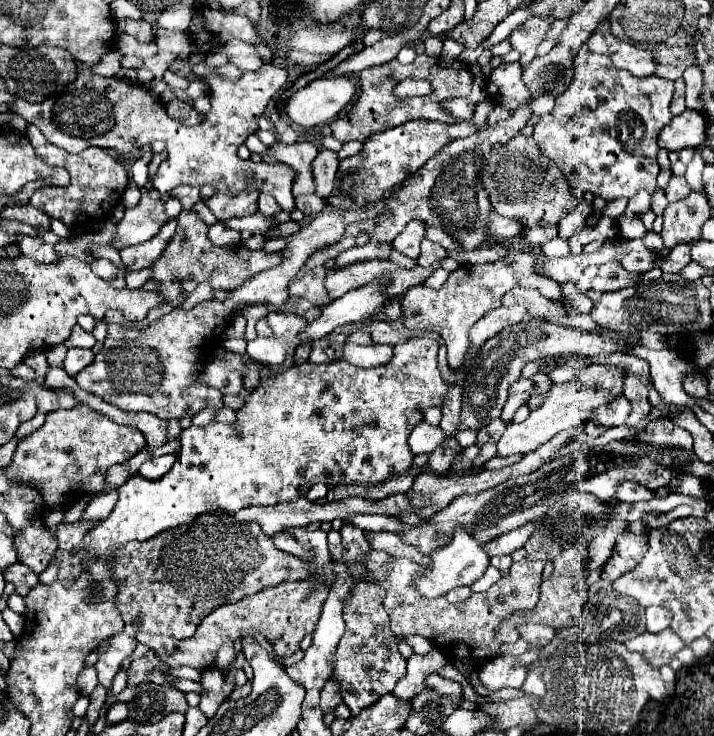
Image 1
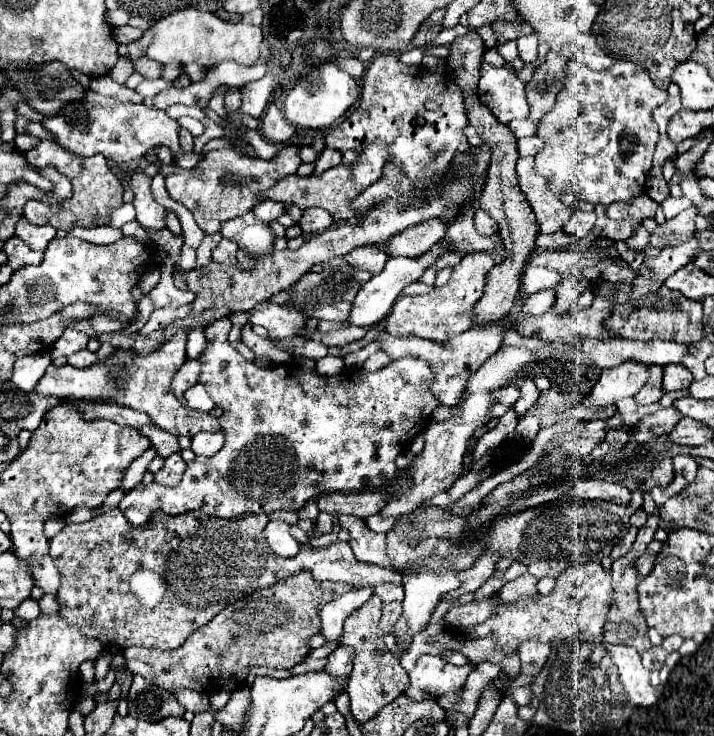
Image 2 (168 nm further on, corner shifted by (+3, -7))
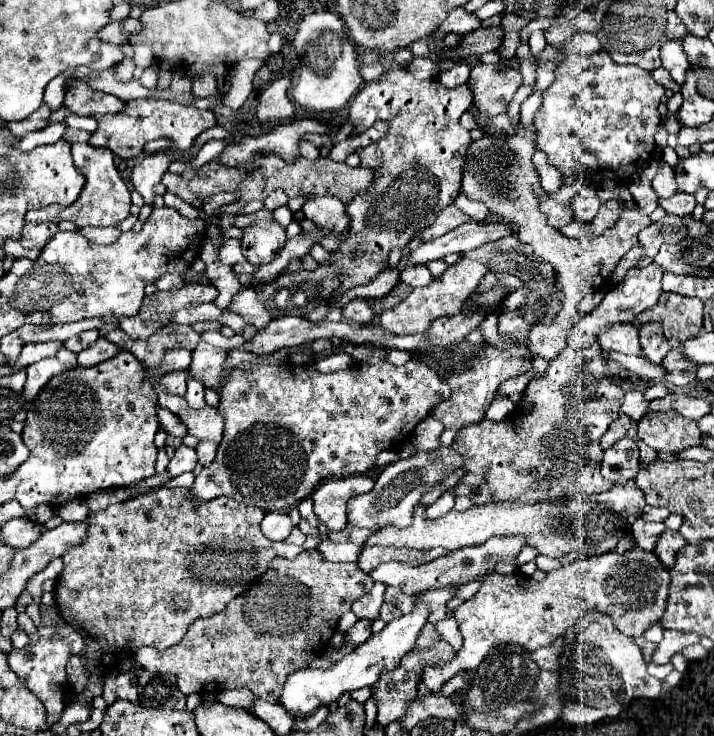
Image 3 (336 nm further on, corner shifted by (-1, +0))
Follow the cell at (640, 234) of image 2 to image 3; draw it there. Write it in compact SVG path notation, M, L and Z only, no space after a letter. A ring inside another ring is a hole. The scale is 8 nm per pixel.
M634 324L608 326L600 336L600 344L604 350L616 350L630 356L642 356L642 348L638 342L638 328Z

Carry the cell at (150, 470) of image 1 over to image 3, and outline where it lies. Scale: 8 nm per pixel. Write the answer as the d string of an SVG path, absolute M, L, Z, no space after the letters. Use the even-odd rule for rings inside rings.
M182 444L180 448L176 448L176 456L174 456L174 458L170 460L170 464L168 464L168 472L170 472L172 476L180 476L180 474L184 474L184 472L192 472L194 466L196 466L196 462L198 462L196 450Z

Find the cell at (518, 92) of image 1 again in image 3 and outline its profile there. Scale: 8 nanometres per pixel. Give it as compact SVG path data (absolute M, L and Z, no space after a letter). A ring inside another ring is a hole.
M478 64L472 68L468 80L474 94L474 108L488 118L506 112L520 84L520 72L504 64Z

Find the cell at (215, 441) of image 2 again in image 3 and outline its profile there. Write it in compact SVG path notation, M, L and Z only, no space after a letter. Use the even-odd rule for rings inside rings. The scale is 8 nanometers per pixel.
M202 440L200 446L196 448L196 452L198 452L198 462L202 466L210 466L214 462L214 456L216 456L216 444L212 444L208 440Z

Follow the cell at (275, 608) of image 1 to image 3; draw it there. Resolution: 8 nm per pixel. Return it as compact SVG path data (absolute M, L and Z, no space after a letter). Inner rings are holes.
M318 550L302 552L292 560L276 556L274 562L270 562L270 570L266 570L266 574L258 578L258 582L254 582L254 586L250 586L246 592L234 598L224 612L194 622L178 644L162 652L150 646L142 646L140 650L134 652L134 660L140 662L152 674L158 672L176 674L178 690L186 696L194 692L218 694L232 688L248 688L258 698L278 704L286 676L298 668L310 666L314 658L324 656L330 650L330 638L338 628L340 616L344 612L350 612L352 602L368 594L372 586L374 586L372 578L364 574L354 562L334 564L328 562Z

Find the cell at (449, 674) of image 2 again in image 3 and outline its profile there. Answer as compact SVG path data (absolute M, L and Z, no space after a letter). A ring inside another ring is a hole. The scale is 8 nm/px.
M630 548L624 554L618 554L616 550L600 554L600 556L590 556L584 560L576 560L568 566L562 566L558 570L552 570L546 574L544 580L536 582L528 576L524 576L522 572L514 572L514 574L490 574L480 590L466 602L462 602L456 610L454 610L454 618L457 621L458 629L463 638L462 648L458 650L458 656L450 662L446 662L442 668L438 666L428 666L422 674L424 684L428 686L428 690L438 692L442 688L444 682L448 682L454 674L462 672L462 670L472 670L476 668L482 658L488 654L488 650L492 646L498 644L520 644L522 648L534 652L542 646L548 646L550 642L554 642L558 636L562 636L568 628L572 628L578 618L582 616L582 612L586 610L598 610L598 612L606 612L614 618L616 628L626 634L626 636L642 636L650 626L654 626L656 622L660 622L664 608L666 608L666 594L668 594L668 586L670 586L670 574L668 568L662 566L662 562L658 560L658 556L654 552L646 552L646 550L638 550L638 548ZM578 596L584 598L584 602L578 602Z

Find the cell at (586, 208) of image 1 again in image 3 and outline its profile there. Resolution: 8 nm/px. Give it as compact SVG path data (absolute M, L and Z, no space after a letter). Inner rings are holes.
M576 194L570 200L570 204L572 204L572 210L574 210L574 218L582 220L582 222L590 222L590 218L594 218L594 214L600 208L598 198L586 198L582 194Z

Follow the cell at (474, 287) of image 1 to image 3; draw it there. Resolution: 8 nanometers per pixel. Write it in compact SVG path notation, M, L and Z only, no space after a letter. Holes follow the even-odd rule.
M462 258L460 262L448 266L448 270L442 274L442 280L432 280L424 288L414 288L410 292L410 296L404 302L400 302L396 308L382 312L380 326L384 330L388 330L390 334L400 334L400 336L424 332L436 318L442 318L448 314L458 314L458 310L462 308L462 302L472 296L472 292L476 290L476 286L480 284L480 280L486 272L488 272L486 264L472 260L472 258Z

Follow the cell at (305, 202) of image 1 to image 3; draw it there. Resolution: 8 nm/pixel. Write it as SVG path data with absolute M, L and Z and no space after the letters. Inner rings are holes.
M318 196L308 200L302 208L304 216L312 220L318 228L326 228L332 232L344 232L350 226L350 216L344 210L344 204L334 196Z

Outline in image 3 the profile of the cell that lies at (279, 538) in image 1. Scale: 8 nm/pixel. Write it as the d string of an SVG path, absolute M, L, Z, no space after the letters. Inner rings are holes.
M268 512L260 522L260 530L268 540L286 540L292 532L290 516L284 512Z

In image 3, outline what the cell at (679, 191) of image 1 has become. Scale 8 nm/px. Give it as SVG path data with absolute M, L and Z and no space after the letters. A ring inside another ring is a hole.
M674 194L670 198L660 198L658 206L662 206L668 214L686 216L686 214L692 214L692 210L696 206L696 200L694 200L692 194L690 196L688 194Z

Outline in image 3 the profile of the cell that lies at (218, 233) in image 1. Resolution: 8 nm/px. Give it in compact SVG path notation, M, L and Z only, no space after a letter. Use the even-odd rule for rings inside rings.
M226 238L226 240L224 240L224 246L220 248L218 258L220 258L222 264L228 264L228 266L234 266L234 264L238 264L238 262L246 262L246 258L242 256L240 240Z

